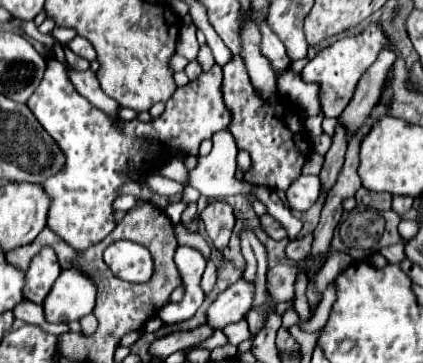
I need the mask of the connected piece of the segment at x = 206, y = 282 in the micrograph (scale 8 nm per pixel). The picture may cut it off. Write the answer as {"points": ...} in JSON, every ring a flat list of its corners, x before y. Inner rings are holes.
{"points":[[208,261,206,265,206,270,202,275,201,282,200,282,201,288,206,294,210,293,215,286,217,280,217,271,218,268,214,264,214,262]]}

